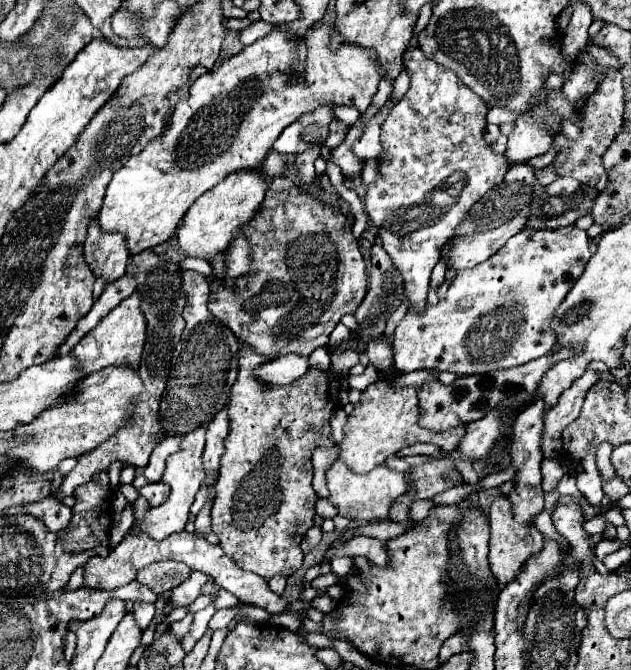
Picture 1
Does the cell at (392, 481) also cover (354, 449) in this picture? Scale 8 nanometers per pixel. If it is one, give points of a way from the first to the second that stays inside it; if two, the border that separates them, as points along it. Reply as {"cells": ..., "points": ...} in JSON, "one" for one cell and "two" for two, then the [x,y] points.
{"cells":"two","points":[[337,459],[346,463],[353,473],[358,474],[368,473],[377,465],[384,464]]}

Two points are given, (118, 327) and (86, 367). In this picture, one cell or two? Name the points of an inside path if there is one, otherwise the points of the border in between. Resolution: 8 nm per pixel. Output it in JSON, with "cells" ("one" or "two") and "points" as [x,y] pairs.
{"cells":"one","points":[[107,360]]}

